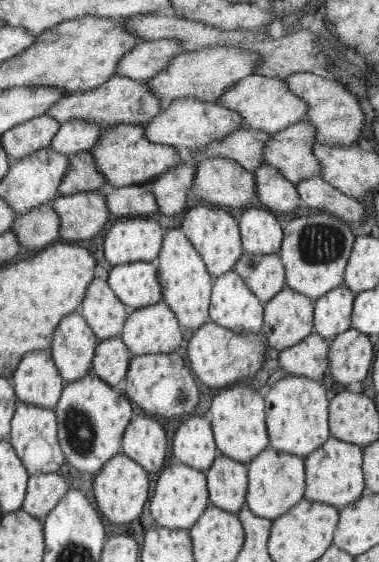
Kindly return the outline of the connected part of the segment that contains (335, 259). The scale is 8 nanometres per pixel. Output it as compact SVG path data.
M320 212L319 216L303 216L291 219L285 228L285 238L278 255L285 264L286 288L305 294L308 298L316 300L325 297L328 293L344 283L344 274L348 258L356 236L351 233L347 221L340 217L327 216Z

